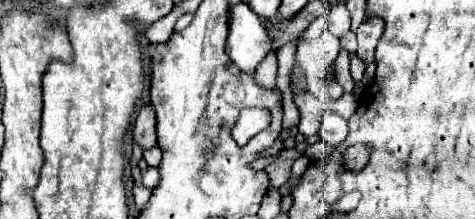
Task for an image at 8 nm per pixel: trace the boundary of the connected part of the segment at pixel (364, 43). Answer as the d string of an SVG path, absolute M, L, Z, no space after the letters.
M369 19L367 23L363 21L361 27L357 29L357 41L359 41L357 57L361 57L365 63L373 61L375 47L381 39L381 33L383 33L383 21L381 19Z

